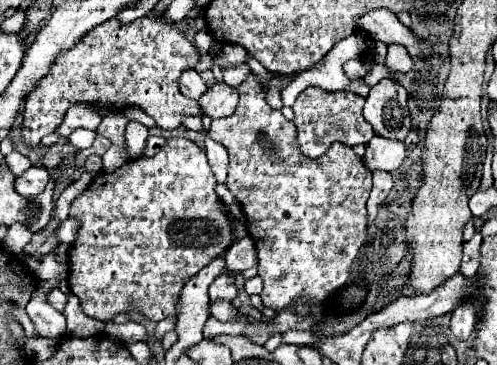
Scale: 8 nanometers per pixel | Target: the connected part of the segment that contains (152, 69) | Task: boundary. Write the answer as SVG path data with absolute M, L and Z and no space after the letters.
M145 16L129 26L117 20L103 22L95 26L93 32L85 34L73 50L61 54L53 70L49 70L37 84L37 90L29 94L23 110L21 140L29 146L37 146L45 134L55 132L67 108L77 102L115 110L139 106L155 120L157 128L175 130L185 118L201 116L203 112L197 100L185 98L179 92L179 72L195 68L197 58L197 48L175 28L175 24L165 24L161 16Z

